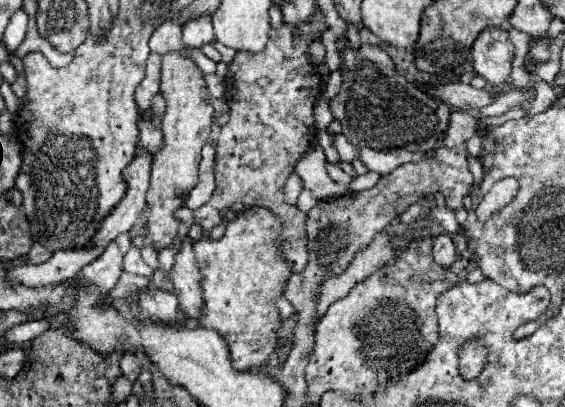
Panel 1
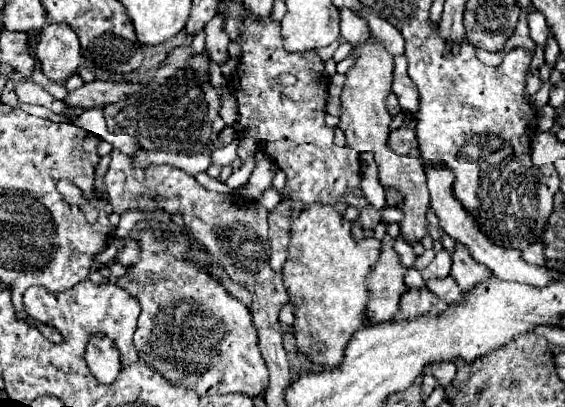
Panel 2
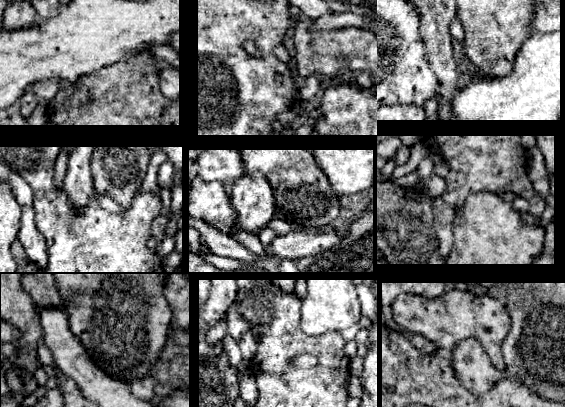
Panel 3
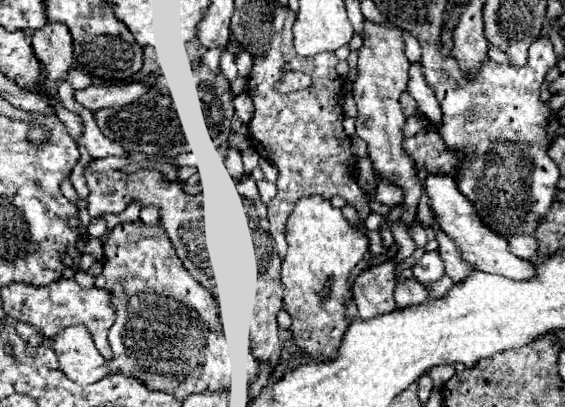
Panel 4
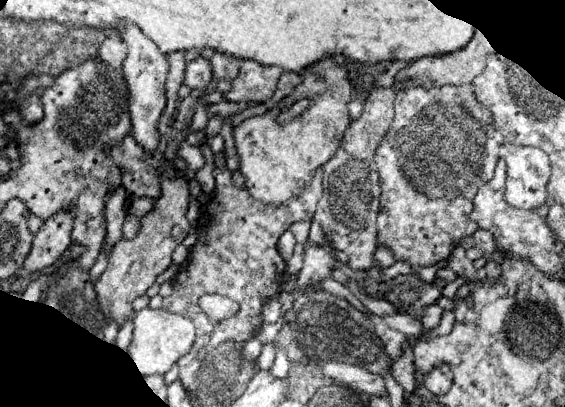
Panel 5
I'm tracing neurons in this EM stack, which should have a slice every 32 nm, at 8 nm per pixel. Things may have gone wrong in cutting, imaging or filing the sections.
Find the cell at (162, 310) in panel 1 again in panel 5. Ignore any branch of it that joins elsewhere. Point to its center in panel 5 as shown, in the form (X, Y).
(225, 66)

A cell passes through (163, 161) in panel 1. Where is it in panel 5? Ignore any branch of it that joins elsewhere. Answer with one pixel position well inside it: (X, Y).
(133, 264)

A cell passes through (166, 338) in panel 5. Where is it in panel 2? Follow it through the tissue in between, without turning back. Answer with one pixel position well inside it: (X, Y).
(312, 21)

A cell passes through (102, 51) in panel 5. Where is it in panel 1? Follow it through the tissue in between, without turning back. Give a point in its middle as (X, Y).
(38, 255)

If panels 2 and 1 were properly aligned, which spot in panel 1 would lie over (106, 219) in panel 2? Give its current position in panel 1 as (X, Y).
(469, 217)

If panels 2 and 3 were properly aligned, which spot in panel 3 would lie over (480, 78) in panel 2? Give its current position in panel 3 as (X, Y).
(107, 227)

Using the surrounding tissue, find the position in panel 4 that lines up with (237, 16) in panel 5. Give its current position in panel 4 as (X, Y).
(429, 339)

